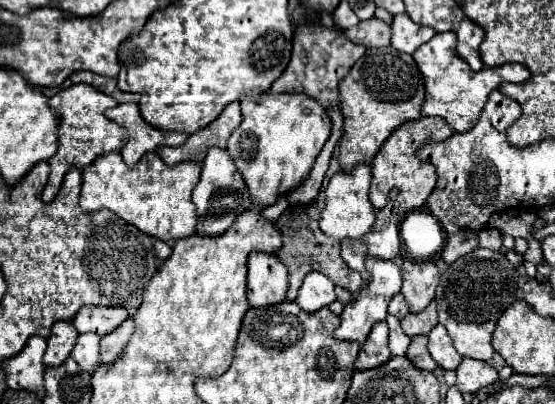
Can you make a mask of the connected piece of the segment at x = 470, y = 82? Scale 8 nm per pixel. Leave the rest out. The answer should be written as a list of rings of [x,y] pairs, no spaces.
[[[446,31],[446,33],[436,33],[428,43],[420,45],[418,51],[414,51],[414,61],[420,67],[424,75],[424,85],[426,85],[426,101],[422,105],[422,115],[438,115],[448,121],[448,125],[454,131],[468,131],[476,125],[482,107],[488,101],[490,91],[498,89],[500,83],[510,81],[510,83],[522,83],[530,77],[530,71],[522,63],[506,63],[498,67],[484,67],[480,71],[472,71],[470,65],[458,57],[456,53],[456,33]]]

